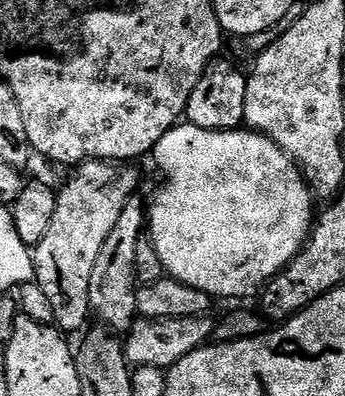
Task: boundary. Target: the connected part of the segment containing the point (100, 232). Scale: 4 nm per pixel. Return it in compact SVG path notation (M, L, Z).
M120 161L81 162L73 170L70 182L57 190L58 206L56 215L48 227L48 235L33 246L34 280L44 287L52 303L54 325L63 334L71 335L77 329L87 328L86 320L91 320L88 287L92 283L92 267L104 247L104 239L112 235L120 211L129 203L130 198L139 192L138 173L135 166Z

